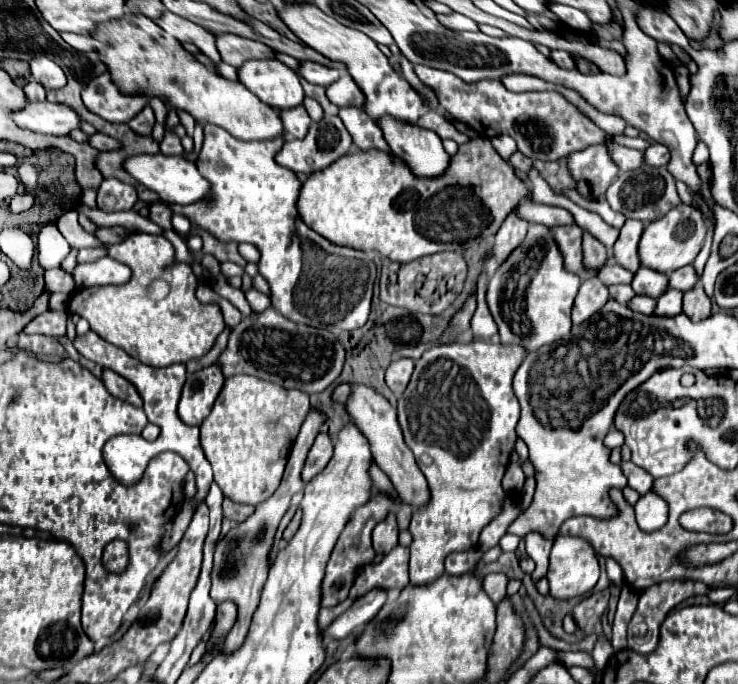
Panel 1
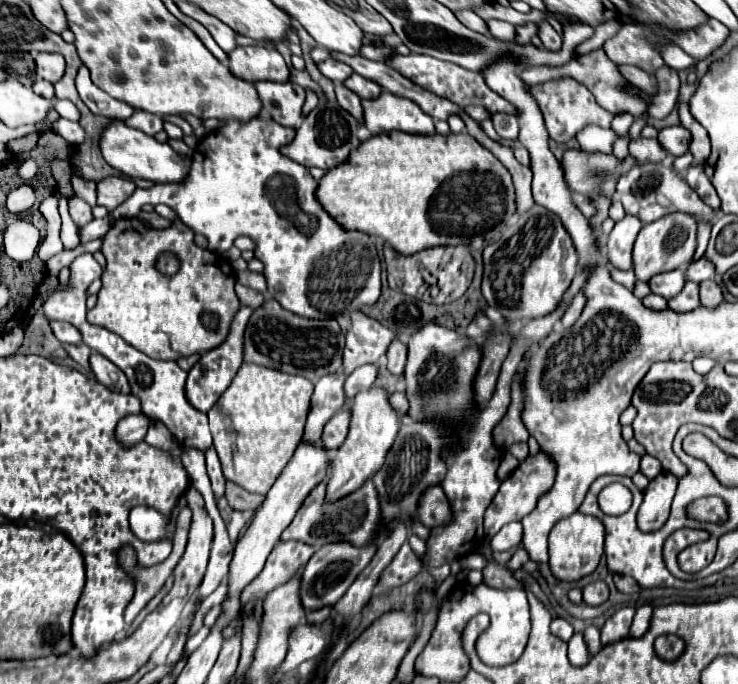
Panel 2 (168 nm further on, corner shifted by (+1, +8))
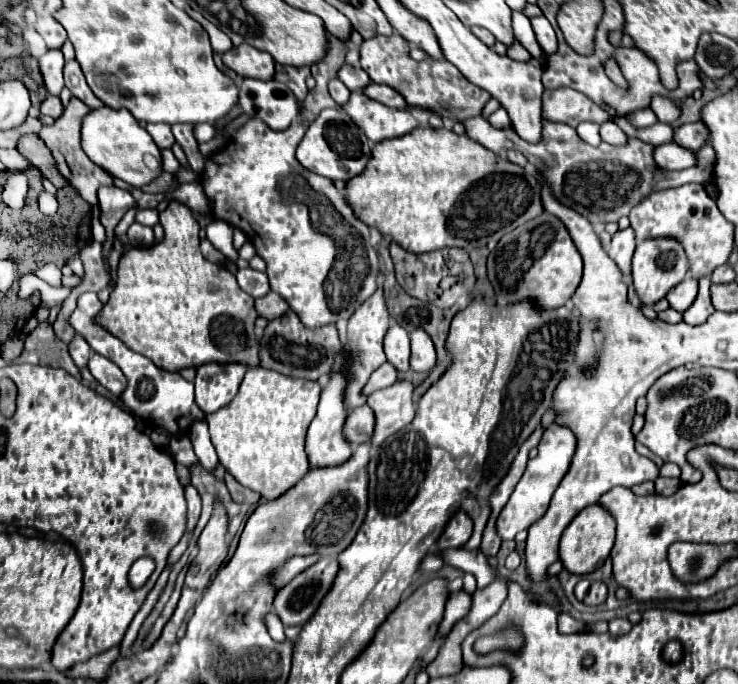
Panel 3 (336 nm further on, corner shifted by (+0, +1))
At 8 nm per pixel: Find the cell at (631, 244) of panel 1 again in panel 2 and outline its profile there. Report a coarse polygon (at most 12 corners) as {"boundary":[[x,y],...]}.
{"boundary":[[634,215],[618,221],[608,237],[608,261],[632,267],[632,245],[642,229]]}

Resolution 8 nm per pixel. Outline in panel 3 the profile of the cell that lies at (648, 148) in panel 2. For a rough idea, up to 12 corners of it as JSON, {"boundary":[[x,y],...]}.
{"boundary":[[675,142],[655,148],[663,170],[685,170],[697,164],[693,150]]}

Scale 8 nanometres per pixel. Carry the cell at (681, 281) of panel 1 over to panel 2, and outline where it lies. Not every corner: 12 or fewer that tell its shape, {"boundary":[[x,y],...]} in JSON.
{"boundary":[[694,259],[684,277],[700,283],[714,275],[708,259]]}

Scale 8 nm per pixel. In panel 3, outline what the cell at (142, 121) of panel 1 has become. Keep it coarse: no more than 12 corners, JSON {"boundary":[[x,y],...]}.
{"boundary":[[149,124],[159,150],[171,148],[175,136],[167,124]]}

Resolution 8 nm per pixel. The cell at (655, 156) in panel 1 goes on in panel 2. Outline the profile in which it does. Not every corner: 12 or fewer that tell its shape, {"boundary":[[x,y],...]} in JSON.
{"boundary":[[680,125],[658,133],[666,153],[678,157],[688,151],[690,133]]}

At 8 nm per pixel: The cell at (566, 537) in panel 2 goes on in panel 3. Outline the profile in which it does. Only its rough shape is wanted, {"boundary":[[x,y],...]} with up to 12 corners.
{"boundary":[[583,508],[563,532],[559,558],[569,572],[603,566],[615,518]]}

